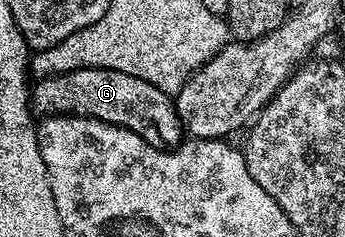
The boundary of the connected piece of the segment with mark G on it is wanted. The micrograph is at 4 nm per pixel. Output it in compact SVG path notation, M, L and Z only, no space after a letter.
M79 68L61 76L45 76L35 81L30 92L30 103L33 113L39 114L41 117L75 114L77 116L89 116L95 120L105 120L108 124L117 124L120 128L128 128L134 134L138 134L138 138L150 142L150 146L155 148L167 148L169 150L179 148L182 137L185 135L184 127L180 124L180 119L176 113L173 97L142 78L134 78L134 74L122 74L122 70Z

